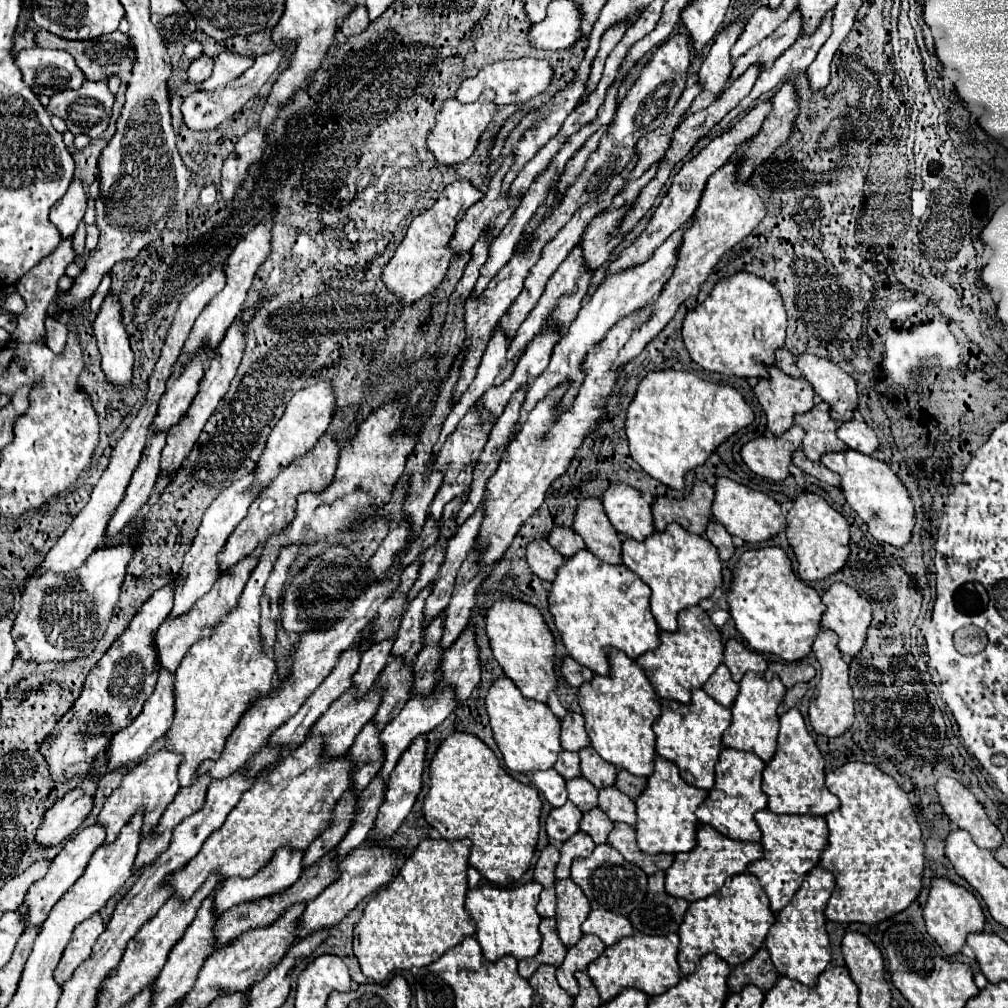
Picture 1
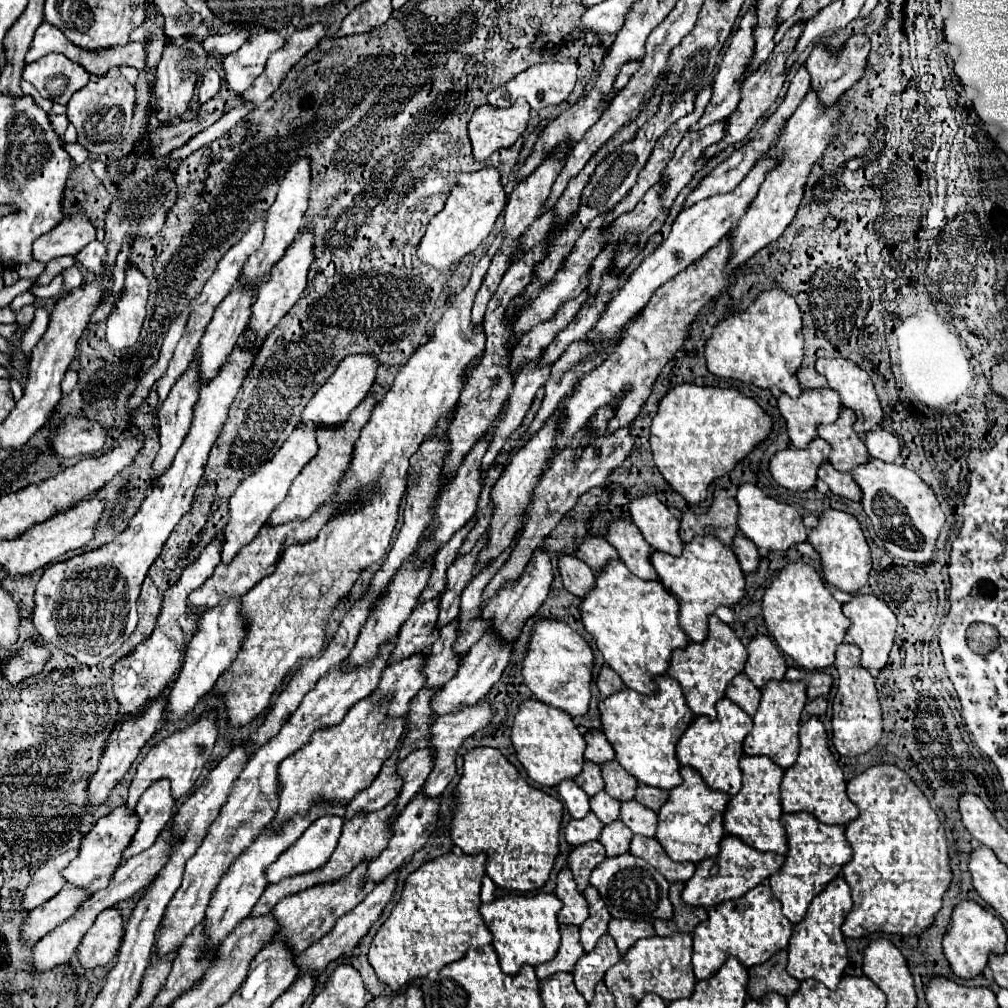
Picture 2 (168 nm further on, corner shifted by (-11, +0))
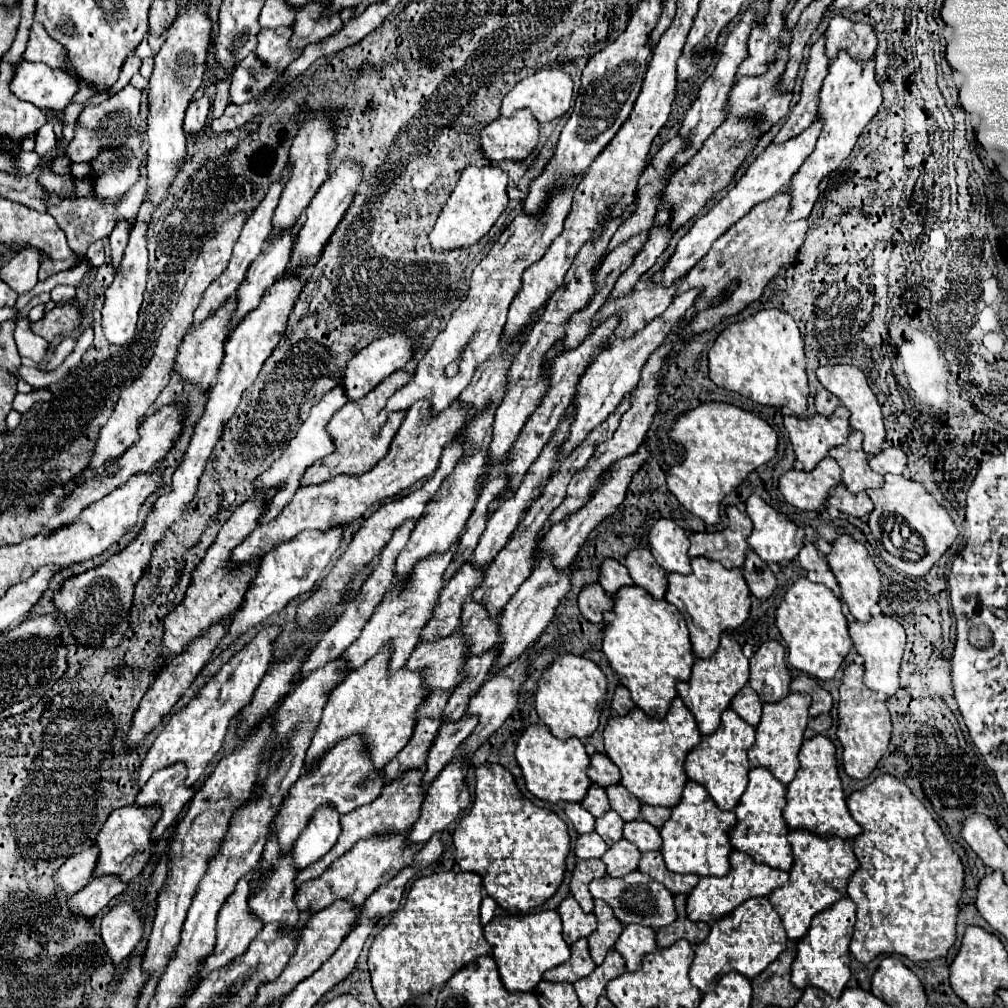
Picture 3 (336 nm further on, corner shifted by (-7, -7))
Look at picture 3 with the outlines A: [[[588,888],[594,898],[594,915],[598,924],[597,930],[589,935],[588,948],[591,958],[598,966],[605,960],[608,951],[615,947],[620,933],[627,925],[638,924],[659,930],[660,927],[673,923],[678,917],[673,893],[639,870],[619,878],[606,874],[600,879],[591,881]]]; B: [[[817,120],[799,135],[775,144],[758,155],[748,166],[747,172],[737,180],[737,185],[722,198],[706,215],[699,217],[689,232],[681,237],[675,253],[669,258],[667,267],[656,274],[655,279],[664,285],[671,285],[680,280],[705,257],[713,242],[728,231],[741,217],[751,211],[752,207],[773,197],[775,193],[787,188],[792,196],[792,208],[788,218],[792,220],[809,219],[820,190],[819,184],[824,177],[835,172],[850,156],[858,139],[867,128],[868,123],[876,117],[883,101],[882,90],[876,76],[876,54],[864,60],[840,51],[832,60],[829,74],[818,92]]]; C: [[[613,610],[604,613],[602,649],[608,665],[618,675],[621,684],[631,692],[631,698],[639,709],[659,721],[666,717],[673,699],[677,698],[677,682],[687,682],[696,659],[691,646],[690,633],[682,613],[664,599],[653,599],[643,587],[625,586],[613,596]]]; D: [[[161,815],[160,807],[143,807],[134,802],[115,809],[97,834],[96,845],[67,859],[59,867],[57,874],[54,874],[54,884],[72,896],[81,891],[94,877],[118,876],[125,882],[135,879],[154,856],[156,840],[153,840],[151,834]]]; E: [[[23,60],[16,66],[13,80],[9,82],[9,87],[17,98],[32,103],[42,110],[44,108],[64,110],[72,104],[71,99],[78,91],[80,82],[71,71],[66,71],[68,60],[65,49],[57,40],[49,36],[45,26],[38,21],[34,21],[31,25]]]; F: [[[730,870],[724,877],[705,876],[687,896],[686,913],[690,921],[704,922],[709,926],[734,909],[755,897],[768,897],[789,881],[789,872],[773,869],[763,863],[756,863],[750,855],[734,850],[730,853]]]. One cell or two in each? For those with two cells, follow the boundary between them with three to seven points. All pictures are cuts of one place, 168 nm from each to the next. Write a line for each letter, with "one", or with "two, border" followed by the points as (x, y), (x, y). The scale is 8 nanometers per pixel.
A: two, border (594, 899), (601, 898), (625, 926)
B: two, border (817, 118), (819, 117), (823, 121), (823, 126), (816, 139), (815, 146), (785, 187)
C: one
D: two, border (96, 845), (97, 860), (93, 868), (94, 876)
E: two, border (24, 60), (41, 61), (50, 67), (63, 68), (65, 70)
F: one

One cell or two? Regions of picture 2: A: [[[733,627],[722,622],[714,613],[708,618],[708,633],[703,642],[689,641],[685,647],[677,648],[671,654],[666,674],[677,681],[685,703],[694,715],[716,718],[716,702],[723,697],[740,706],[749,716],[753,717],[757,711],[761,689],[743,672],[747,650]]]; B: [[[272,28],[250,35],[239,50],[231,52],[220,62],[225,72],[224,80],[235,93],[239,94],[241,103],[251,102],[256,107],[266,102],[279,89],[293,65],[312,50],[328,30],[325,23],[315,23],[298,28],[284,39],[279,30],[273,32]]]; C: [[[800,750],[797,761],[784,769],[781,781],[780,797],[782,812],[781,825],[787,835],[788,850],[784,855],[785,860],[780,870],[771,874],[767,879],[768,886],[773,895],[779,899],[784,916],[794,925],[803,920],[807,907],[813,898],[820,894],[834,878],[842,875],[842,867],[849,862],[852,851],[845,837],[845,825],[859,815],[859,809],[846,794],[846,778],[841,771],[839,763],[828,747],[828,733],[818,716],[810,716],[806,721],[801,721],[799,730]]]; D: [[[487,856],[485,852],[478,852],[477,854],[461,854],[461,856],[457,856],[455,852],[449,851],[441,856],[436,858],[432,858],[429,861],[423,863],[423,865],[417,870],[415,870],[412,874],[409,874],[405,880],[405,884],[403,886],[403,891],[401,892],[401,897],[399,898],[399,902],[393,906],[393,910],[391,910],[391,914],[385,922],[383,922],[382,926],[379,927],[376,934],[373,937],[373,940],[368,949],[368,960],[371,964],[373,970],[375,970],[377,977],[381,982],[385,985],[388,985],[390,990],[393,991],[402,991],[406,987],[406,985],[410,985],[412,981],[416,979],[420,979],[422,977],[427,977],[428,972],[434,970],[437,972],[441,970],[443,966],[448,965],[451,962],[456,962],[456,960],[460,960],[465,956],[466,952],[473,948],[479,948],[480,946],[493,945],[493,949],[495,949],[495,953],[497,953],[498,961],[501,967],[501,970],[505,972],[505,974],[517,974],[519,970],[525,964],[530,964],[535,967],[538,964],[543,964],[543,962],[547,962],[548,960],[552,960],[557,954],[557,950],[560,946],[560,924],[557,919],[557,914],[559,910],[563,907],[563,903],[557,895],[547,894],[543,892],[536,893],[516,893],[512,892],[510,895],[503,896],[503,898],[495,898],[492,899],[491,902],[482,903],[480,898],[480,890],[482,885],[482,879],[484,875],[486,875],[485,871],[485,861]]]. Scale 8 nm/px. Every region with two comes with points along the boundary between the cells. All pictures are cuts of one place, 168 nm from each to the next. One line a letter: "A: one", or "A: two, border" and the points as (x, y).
A: two, border (742, 672), (740, 671), (727, 684), (724, 692), (725, 696)
B: two, border (286, 39), (266, 59), (262, 71), (251, 84), (239, 94)
C: two, border (783, 813), (809, 812), (825, 823), (844, 825)
D: two, border (482, 903), (478, 907), (478, 911), (491, 934), (492, 944)

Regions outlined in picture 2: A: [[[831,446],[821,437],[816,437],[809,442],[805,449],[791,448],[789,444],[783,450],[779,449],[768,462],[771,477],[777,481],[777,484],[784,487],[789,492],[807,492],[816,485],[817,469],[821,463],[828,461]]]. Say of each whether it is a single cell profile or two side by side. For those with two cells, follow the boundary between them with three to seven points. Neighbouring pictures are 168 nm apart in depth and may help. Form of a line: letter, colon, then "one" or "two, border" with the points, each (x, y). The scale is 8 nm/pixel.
A: one

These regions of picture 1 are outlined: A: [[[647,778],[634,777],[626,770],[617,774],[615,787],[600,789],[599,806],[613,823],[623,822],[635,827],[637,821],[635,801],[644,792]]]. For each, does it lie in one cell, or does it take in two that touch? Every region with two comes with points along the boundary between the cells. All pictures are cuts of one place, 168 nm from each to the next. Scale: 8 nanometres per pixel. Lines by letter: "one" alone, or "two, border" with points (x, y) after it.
A: two, border (614, 787), (625, 793), (635, 800)

